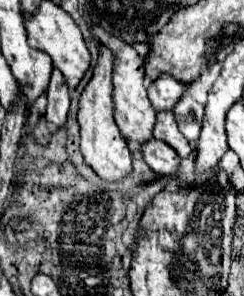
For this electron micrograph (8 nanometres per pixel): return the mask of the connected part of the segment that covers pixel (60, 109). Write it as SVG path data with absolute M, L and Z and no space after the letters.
M54 70L48 86L48 106L44 116L56 128L62 128L68 118L68 108L70 108L70 90L66 84L62 84L62 74Z

